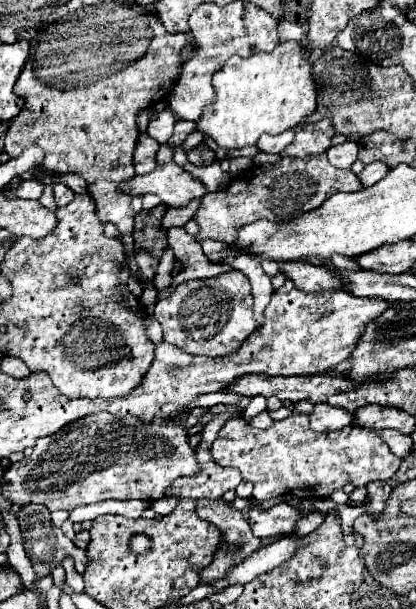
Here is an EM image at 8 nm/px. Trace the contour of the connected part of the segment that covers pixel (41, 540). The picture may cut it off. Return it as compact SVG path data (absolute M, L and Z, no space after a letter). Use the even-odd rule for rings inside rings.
M26 504L26 506L18 506L18 524L20 524L20 532L24 538L24 550L36 570L38 576L48 576L52 572L52 566L60 564L64 560L64 556L72 556L76 560L76 570L80 574L84 574L86 570L86 552L76 548L72 544L70 538L64 536L64 532L60 528L56 528L50 520L50 510L46 510L44 504Z

